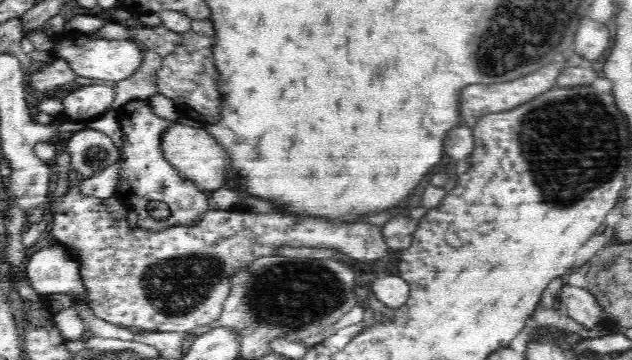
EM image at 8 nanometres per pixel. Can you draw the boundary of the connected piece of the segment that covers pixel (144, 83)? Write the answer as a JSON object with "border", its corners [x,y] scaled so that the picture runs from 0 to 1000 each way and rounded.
{"border":[[[226,136],[225,175],[212,208],[187,225],[182,242],[179,300],[203,286],[207,275],[231,275],[250,264],[247,203],[256,186],[258,158],[245,142]]]}

